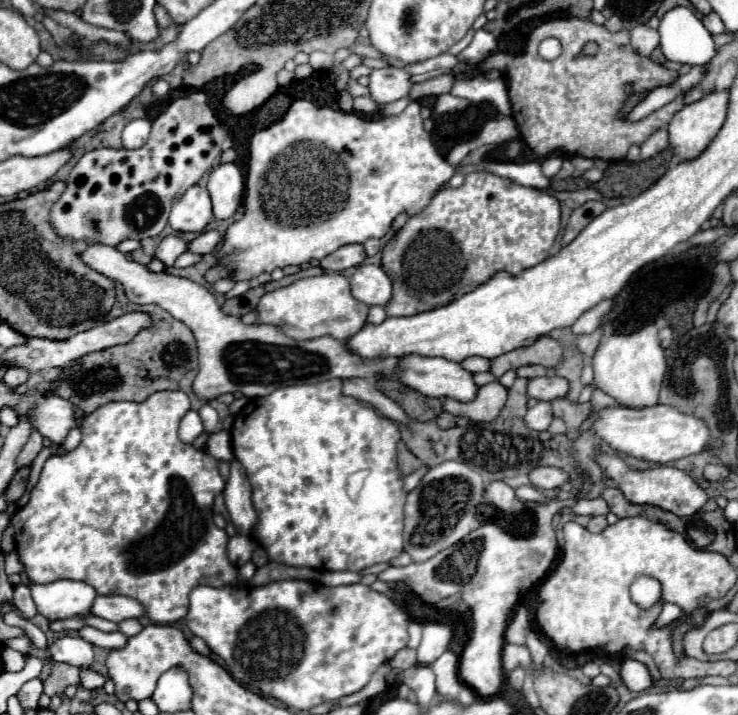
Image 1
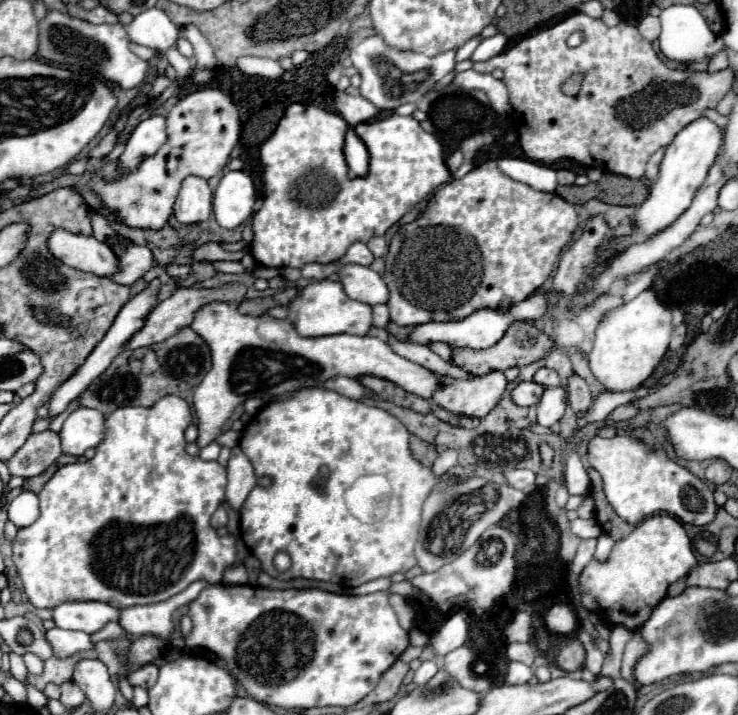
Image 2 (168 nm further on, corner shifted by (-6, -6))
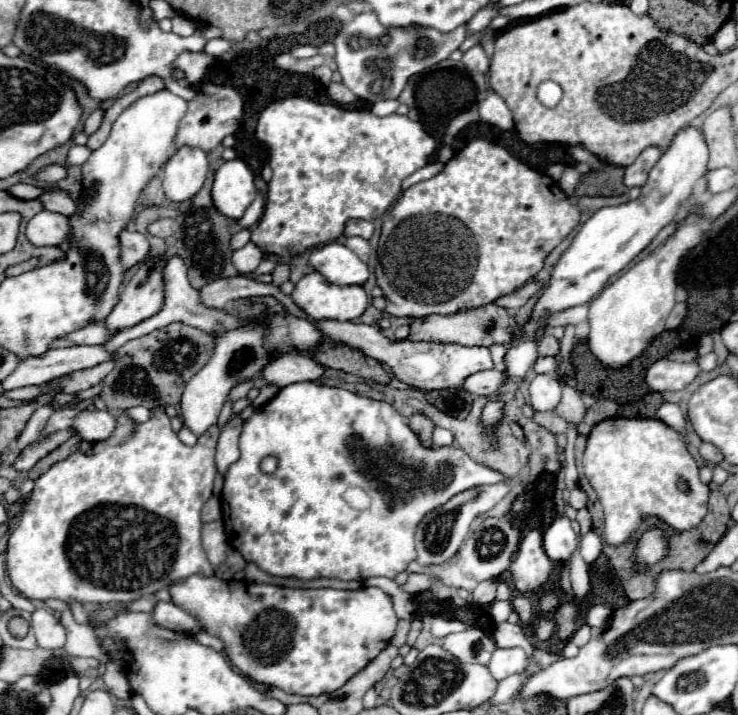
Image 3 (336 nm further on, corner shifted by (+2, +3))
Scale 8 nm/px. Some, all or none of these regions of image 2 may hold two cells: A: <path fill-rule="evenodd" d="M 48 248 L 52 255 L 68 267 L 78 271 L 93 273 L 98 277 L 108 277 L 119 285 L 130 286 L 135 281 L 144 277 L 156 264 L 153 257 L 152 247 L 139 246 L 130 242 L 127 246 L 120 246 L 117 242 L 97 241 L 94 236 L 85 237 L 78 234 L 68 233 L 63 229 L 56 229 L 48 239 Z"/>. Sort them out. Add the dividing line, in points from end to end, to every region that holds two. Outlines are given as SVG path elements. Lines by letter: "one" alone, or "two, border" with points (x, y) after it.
A: two, border (107, 242), (117, 257), (120, 268), (112, 277)

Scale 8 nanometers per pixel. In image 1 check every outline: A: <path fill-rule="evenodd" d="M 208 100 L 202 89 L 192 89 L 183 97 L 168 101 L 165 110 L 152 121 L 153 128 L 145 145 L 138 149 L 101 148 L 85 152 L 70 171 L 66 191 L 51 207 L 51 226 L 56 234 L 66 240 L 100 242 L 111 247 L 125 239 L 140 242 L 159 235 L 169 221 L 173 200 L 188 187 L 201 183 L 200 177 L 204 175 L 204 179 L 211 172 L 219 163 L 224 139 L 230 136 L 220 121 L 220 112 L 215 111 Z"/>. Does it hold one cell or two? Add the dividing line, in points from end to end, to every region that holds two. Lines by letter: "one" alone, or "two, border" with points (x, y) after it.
A: one

